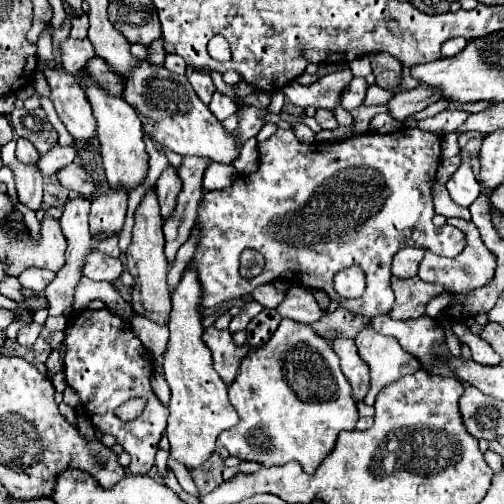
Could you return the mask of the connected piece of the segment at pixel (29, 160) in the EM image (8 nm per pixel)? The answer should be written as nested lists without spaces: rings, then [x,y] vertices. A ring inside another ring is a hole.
[[[17,138],[17,152],[15,154],[17,154],[17,160],[23,164],[35,164],[41,158],[37,148],[29,140],[23,140],[23,138]]]

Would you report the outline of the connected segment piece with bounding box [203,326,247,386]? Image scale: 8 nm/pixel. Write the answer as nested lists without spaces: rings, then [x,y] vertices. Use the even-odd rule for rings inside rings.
[[[215,326],[205,328],[203,342],[209,346],[209,350],[213,354],[213,366],[217,370],[217,374],[229,386],[237,376],[241,358],[247,356],[247,344],[237,346],[235,340],[231,338],[229,330],[217,330]]]

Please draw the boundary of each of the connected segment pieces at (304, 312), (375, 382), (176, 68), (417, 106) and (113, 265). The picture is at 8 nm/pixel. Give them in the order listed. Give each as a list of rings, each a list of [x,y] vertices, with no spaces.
[[[291,286],[283,302],[277,306],[277,312],[283,318],[291,318],[303,324],[313,324],[323,316],[319,304],[313,298],[313,292],[303,286]]]
[[[371,326],[363,328],[357,334],[355,342],[359,348],[359,356],[365,360],[371,374],[369,392],[363,398],[363,402],[369,406],[373,406],[383,386],[395,382],[401,376],[415,374],[421,368],[421,362],[413,354],[405,352],[399,342],[395,342],[395,338],[377,334]]]
[[[167,54],[163,66],[165,66],[167,70],[175,72],[175,74],[185,74],[185,68],[187,68],[187,64],[183,62],[183,58],[179,58],[177,54]]]
[[[417,86],[413,90],[399,92],[397,96],[393,96],[387,108],[389,108],[389,114],[401,122],[413,116],[415,112],[421,112],[423,108],[427,108],[431,102],[437,102],[437,100],[439,100],[439,94],[435,94],[435,90],[427,90],[427,86]]]
[[[91,250],[91,254],[87,254],[87,262],[83,262],[83,276],[91,280],[113,282],[121,276],[121,272],[123,272],[123,266],[119,258],[99,254],[97,250]]]

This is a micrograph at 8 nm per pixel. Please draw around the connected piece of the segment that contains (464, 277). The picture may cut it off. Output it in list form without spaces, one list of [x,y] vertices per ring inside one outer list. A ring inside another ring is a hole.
[[[447,218],[447,224],[459,228],[465,232],[467,236],[467,246],[465,250],[457,256],[457,258],[443,258],[443,256],[433,256],[431,252],[425,250],[425,256],[421,260],[421,266],[419,266],[419,278],[423,282],[437,282],[437,284],[443,284],[447,290],[451,292],[457,292],[457,294],[467,294],[475,288],[481,288],[485,286],[491,278],[493,278],[493,272],[495,272],[495,254],[483,244],[481,240],[481,234],[477,230],[477,226],[473,222],[467,222],[467,220],[459,220],[459,218]]]

